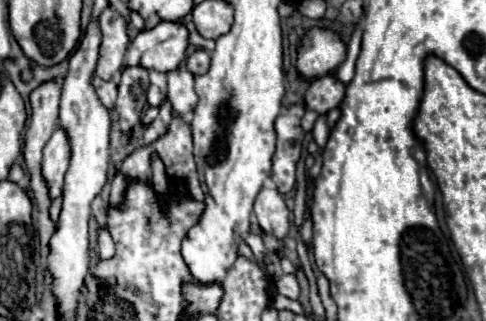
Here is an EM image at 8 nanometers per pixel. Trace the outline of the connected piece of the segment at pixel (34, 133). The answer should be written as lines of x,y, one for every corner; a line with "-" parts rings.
44,82
40,84
36,90
32,90
30,94
30,104
32,104
32,118
30,118
30,126
26,130
26,138
24,138
24,158
26,158
26,164
28,164
28,170
30,170
30,176
32,176
32,190
34,190
34,198
36,198
36,204
38,204
38,210
40,210
40,216
38,216
38,232
40,232
40,246
42,246
42,268
44,268
44,284
48,286
50,284
50,274
46,270
46,256
48,256
48,240
50,236
54,234
54,228
56,224
50,220
48,216
48,208
50,208
50,198
48,198
48,188
42,180
42,174
40,174
40,162
42,162
42,148
44,144
50,140
54,128
58,128
58,104
60,104
60,82

